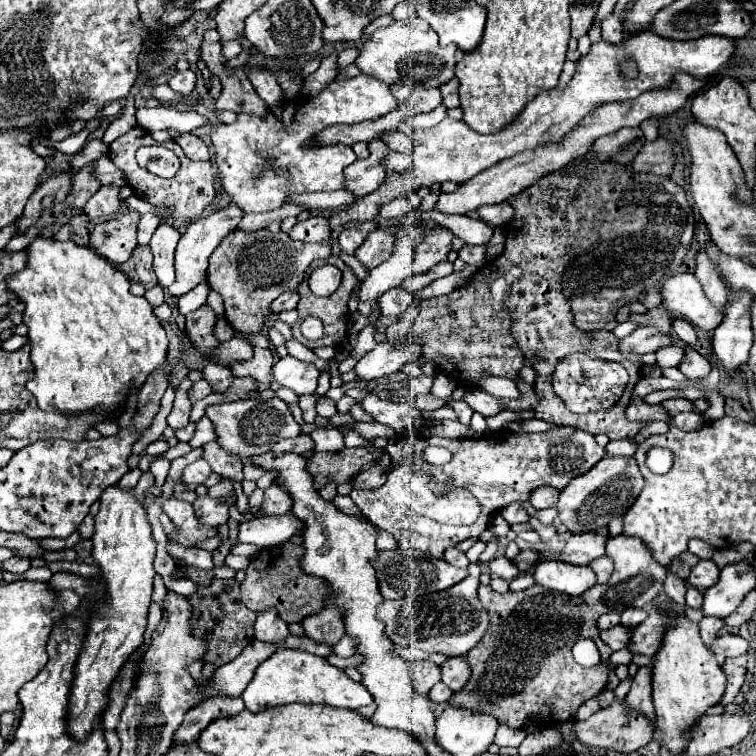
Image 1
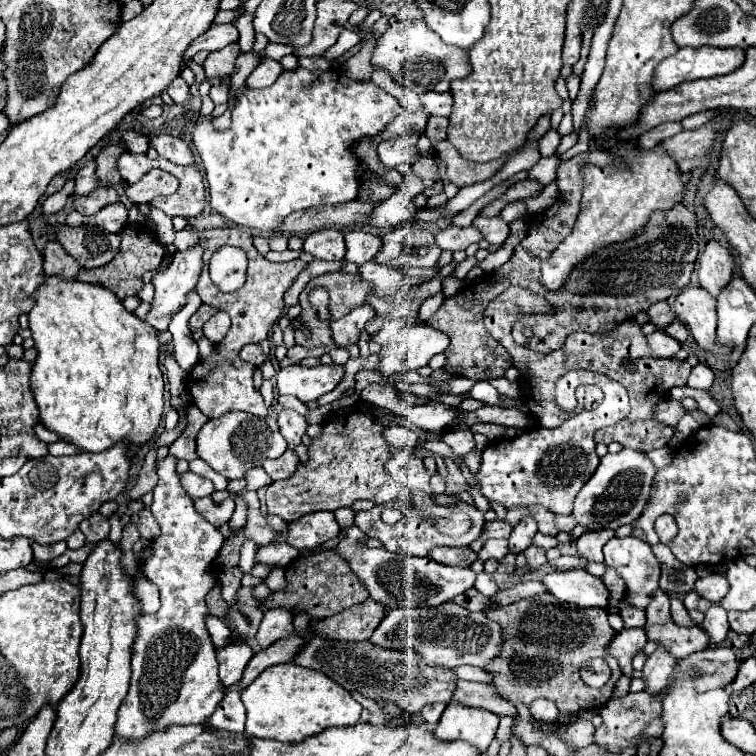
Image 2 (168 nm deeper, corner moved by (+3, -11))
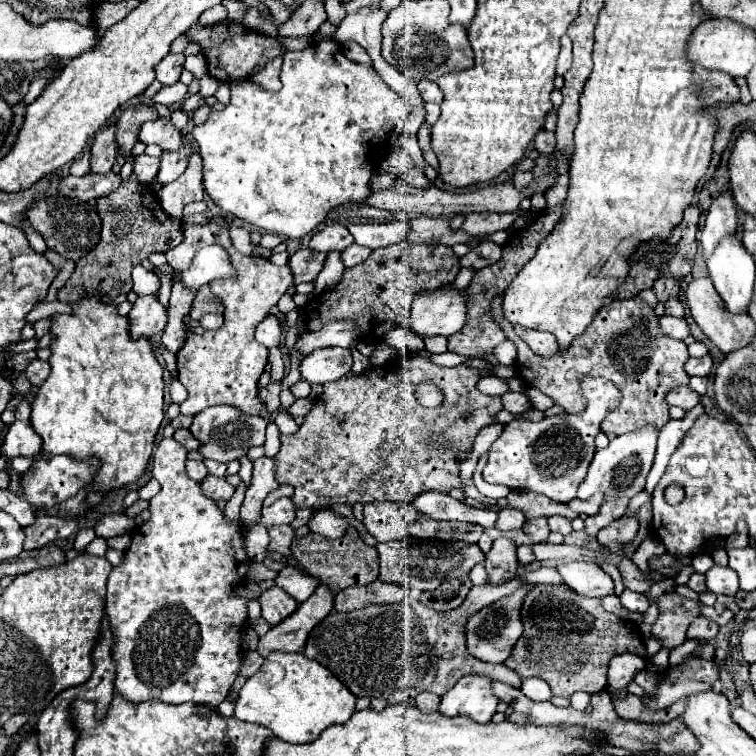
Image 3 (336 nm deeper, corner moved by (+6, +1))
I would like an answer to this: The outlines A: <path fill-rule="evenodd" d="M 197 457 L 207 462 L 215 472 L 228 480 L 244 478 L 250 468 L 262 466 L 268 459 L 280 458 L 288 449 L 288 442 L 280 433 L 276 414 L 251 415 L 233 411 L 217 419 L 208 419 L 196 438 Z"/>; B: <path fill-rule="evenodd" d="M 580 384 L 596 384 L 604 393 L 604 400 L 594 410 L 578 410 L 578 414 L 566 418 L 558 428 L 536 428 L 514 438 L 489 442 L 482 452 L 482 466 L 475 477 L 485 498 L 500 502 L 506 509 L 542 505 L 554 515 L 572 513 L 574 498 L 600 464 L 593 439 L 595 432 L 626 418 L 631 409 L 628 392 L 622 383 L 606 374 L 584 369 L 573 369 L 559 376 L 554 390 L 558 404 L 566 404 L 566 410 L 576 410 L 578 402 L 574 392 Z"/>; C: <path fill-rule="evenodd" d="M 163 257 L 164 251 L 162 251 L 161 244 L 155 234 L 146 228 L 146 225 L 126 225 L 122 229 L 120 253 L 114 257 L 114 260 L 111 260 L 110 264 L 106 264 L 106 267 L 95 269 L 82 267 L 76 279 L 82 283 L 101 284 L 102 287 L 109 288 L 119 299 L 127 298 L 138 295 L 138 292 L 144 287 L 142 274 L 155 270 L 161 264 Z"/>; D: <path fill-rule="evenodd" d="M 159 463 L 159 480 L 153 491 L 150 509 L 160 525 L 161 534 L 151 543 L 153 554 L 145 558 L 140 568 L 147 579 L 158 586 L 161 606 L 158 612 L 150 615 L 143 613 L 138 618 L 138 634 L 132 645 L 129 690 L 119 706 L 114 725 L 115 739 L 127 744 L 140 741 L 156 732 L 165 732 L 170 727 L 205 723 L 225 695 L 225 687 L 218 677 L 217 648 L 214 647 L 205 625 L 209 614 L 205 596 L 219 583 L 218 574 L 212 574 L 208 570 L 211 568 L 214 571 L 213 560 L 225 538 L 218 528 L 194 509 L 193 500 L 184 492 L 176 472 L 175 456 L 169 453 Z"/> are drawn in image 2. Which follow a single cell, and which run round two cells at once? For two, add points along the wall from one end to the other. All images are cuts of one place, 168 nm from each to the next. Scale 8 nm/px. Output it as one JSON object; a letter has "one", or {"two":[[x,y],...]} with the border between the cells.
{"A":"one","B":"one","C":"one","D":"one"}

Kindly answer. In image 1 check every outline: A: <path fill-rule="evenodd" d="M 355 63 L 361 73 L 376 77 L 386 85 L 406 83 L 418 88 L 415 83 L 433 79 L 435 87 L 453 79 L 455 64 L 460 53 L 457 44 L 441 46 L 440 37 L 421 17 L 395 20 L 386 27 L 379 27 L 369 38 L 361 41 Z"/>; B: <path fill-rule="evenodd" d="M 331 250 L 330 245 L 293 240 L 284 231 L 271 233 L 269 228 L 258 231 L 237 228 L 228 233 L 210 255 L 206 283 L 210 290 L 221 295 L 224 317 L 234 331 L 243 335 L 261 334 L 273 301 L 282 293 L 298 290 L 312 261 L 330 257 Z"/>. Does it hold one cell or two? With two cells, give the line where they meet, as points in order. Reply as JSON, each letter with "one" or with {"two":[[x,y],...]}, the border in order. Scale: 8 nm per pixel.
{"A":"one","B":"one"}

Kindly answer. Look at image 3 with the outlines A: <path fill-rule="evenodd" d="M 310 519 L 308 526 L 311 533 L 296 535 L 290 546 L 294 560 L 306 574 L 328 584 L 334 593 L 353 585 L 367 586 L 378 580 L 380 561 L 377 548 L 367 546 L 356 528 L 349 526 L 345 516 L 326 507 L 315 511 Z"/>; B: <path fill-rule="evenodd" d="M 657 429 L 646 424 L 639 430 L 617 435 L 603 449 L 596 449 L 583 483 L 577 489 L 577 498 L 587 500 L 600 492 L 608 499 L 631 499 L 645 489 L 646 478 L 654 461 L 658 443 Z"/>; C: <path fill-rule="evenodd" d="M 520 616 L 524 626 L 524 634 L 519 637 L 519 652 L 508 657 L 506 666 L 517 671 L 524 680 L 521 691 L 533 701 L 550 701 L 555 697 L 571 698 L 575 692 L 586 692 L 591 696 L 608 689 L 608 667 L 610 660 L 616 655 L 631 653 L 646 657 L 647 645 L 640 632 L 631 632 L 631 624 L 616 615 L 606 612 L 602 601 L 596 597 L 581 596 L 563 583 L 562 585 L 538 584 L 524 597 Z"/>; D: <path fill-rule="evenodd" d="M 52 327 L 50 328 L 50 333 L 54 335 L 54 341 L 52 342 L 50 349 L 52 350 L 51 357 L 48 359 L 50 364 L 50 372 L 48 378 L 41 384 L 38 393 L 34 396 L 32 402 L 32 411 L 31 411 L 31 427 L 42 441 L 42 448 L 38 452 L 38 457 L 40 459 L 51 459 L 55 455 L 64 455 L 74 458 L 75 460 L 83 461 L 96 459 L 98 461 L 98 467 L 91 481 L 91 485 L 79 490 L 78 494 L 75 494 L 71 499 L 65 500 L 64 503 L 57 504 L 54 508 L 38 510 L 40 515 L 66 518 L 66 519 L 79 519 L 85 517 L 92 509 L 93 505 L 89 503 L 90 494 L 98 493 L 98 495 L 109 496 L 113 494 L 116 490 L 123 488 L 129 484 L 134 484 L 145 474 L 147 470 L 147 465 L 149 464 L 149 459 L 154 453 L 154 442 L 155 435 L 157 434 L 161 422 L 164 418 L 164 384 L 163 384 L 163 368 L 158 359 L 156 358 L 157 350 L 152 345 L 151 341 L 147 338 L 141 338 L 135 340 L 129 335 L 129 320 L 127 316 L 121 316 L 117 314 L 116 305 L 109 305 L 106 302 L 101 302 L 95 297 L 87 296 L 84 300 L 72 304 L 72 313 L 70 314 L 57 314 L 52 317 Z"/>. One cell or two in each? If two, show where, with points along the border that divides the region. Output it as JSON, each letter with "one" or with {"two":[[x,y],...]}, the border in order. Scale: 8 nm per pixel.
{"A":{"two":[[350,527],[343,535],[335,538],[329,538],[315,532],[311,533]]},"B":"one","C":{"two":[[524,679],[537,675],[549,686],[550,694],[553,697]]},"D":"one"}

